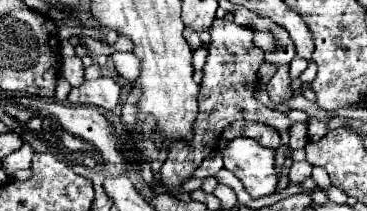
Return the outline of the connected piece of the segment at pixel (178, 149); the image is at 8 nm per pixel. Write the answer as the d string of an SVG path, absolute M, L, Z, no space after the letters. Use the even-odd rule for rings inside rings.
M215 18L209 28L209 34L211 34L209 56L203 68L203 82L199 92L199 114L193 124L193 138L189 142L173 140L173 144L169 144L169 154L161 168L161 178L167 188L177 188L185 180L189 180L193 170L201 164L201 160L217 150L223 130L235 120L263 122L279 132L287 132L293 126L293 122L287 118L285 112L267 108L253 96L259 82L257 70L263 64L263 50L253 44L253 30L247 26L239 26L235 22Z

